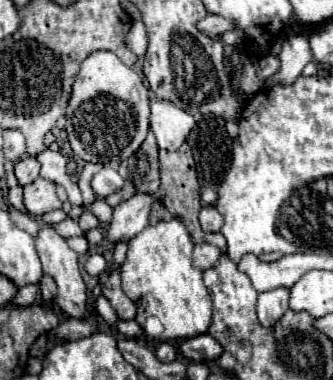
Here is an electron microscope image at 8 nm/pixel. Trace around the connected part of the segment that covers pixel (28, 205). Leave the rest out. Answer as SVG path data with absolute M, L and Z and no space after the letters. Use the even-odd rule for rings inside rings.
M38 178L30 186L24 186L24 208L32 216L42 216L50 210L62 208L62 202L54 190L54 182Z

